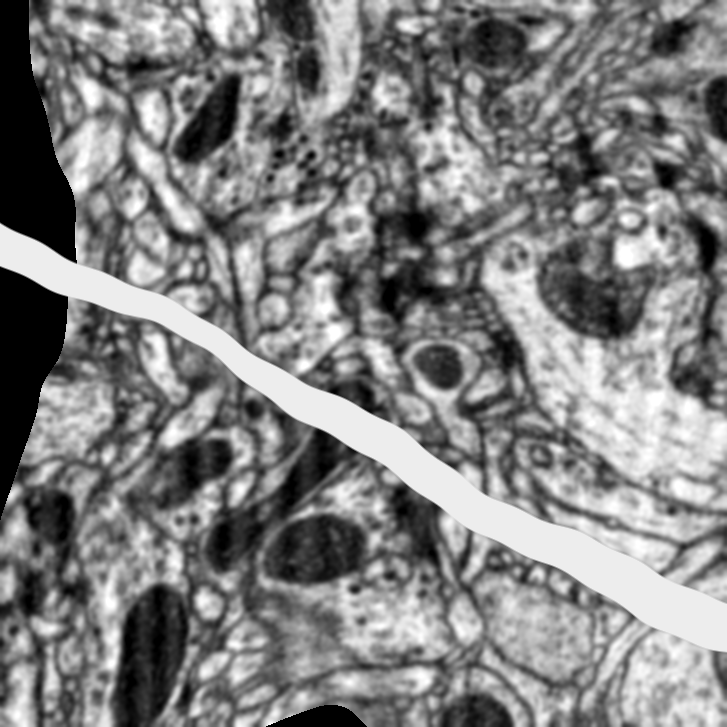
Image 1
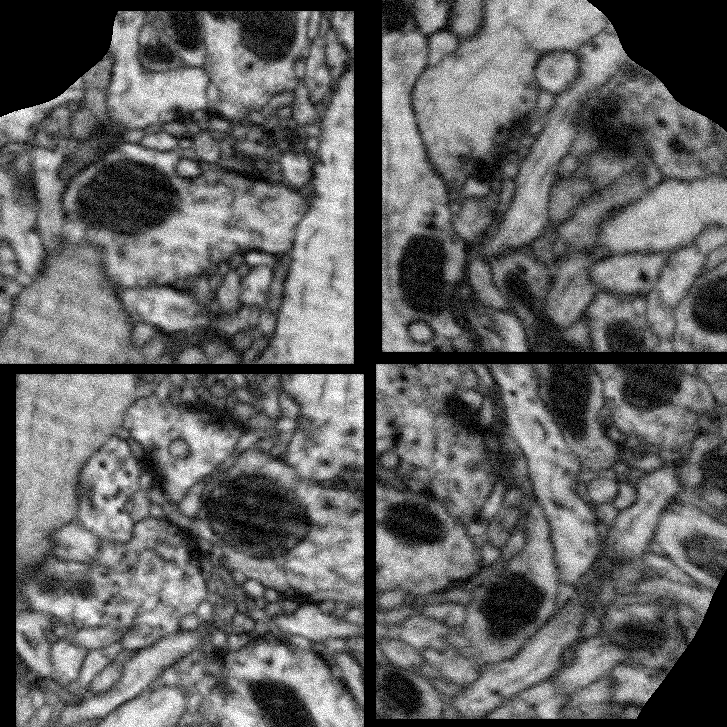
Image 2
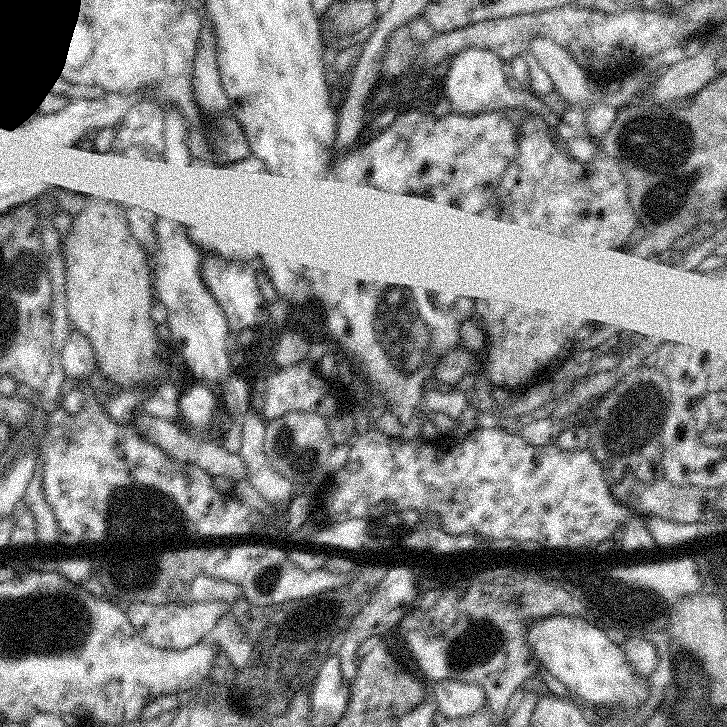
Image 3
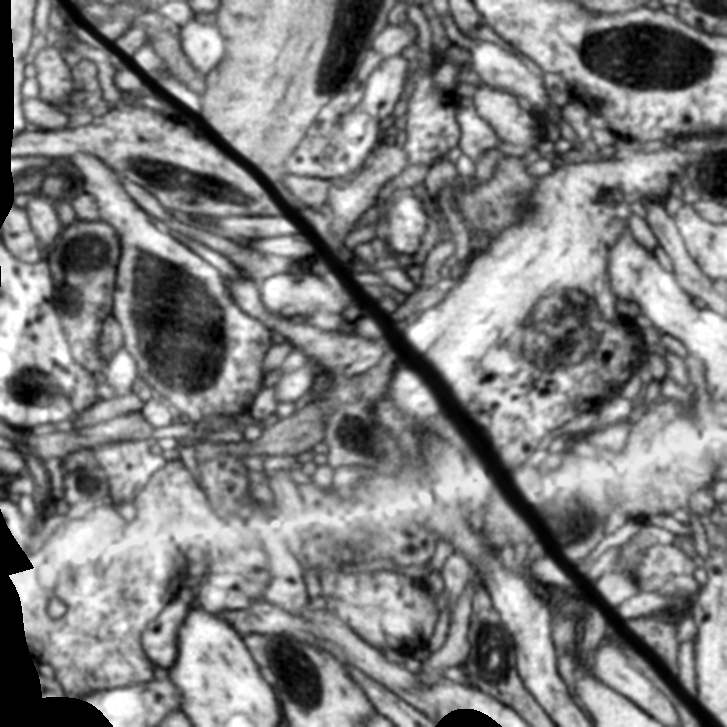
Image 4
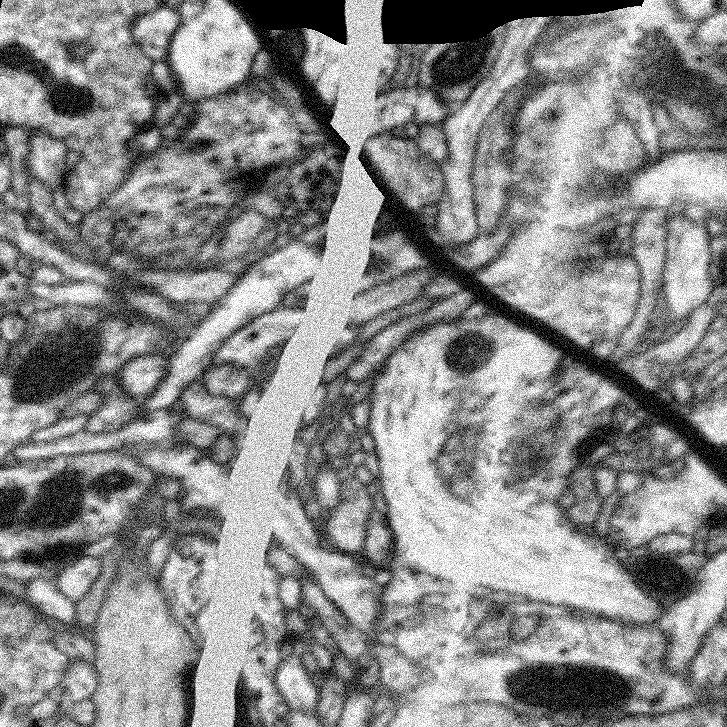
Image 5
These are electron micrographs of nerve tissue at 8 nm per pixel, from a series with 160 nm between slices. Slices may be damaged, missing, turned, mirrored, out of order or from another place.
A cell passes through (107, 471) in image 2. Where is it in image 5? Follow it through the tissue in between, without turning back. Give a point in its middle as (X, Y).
(296, 686)

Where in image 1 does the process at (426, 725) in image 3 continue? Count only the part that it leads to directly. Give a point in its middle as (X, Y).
(133, 197)

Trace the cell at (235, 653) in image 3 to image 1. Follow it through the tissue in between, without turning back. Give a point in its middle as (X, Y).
(154, 351)

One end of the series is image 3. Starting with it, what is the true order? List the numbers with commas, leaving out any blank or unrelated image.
3, 1, 5, 4, 2

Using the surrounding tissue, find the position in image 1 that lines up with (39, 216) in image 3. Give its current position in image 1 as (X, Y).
(555, 700)

